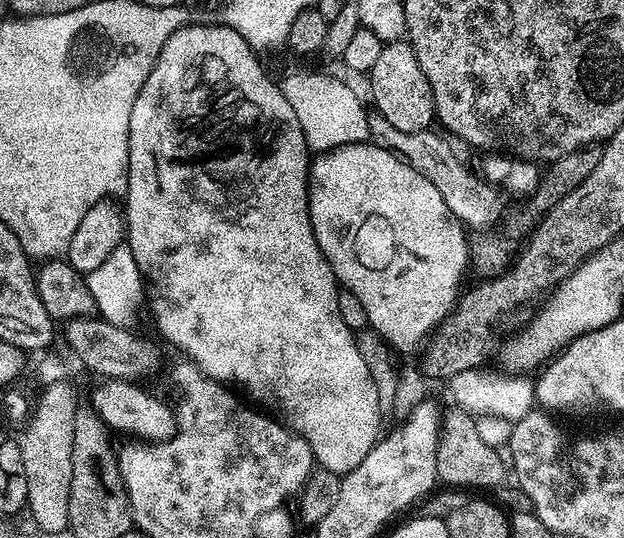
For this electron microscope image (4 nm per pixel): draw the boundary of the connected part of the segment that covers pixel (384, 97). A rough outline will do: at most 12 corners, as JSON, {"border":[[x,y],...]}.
{"border":[[407,40],[381,47],[372,101],[398,131],[433,124],[436,104]]}

